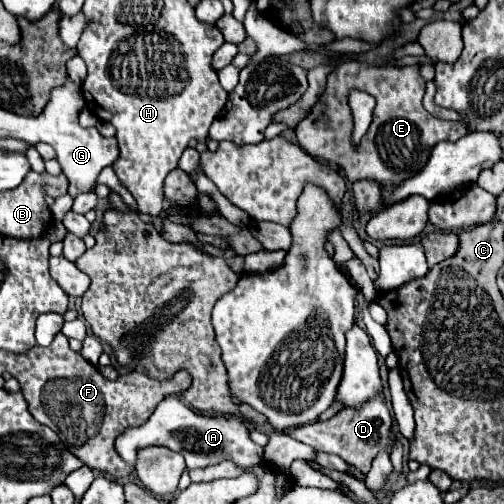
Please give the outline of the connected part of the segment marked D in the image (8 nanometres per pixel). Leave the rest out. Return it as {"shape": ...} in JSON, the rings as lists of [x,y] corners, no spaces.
{"shape":[[[380,392],[372,400],[362,404],[360,408],[344,408],[326,422],[314,422],[314,424],[292,428],[292,430],[288,430],[288,436],[312,446],[314,450],[336,454],[336,456],[344,458],[350,466],[354,466],[362,474],[366,474],[370,470],[374,456],[390,444],[390,438],[388,438],[390,426],[392,426],[392,416],[386,406],[384,394]]]}

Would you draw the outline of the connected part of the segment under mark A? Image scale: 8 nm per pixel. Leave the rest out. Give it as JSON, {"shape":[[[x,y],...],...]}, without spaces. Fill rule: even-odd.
{"shape":[[[166,396],[150,416],[148,424],[142,424],[138,428],[128,428],[122,436],[118,436],[118,442],[116,442],[118,454],[128,464],[134,464],[136,450],[142,446],[166,446],[182,454],[188,468],[206,468],[206,466],[214,466],[224,460],[230,460],[234,462],[234,466],[246,470],[246,468],[262,466],[266,462],[264,448],[252,442],[250,430],[246,428],[242,418],[198,414],[192,408],[188,408],[178,396]]]}

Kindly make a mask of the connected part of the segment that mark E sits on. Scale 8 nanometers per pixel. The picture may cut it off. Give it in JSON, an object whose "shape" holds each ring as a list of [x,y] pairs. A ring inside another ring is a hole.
{"shape":[[[356,60],[342,62],[338,70],[328,76],[328,84],[322,94],[324,108],[314,114],[312,106],[312,112],[302,122],[298,122],[298,144],[314,158],[324,158],[338,164],[352,182],[362,178],[374,178],[378,184],[382,184],[382,180],[404,180],[406,176],[414,176],[414,172],[418,172],[418,168],[426,164],[430,148],[434,148],[434,144],[442,140],[458,140],[468,132],[462,122],[438,120],[430,112],[426,112],[422,108],[424,90],[426,82],[418,74],[418,66],[394,68],[368,66],[366,62]],[[350,90],[362,90],[376,98],[374,120],[360,144],[352,142],[354,122],[348,106]],[[314,118],[318,118],[318,122],[314,122]]]}

